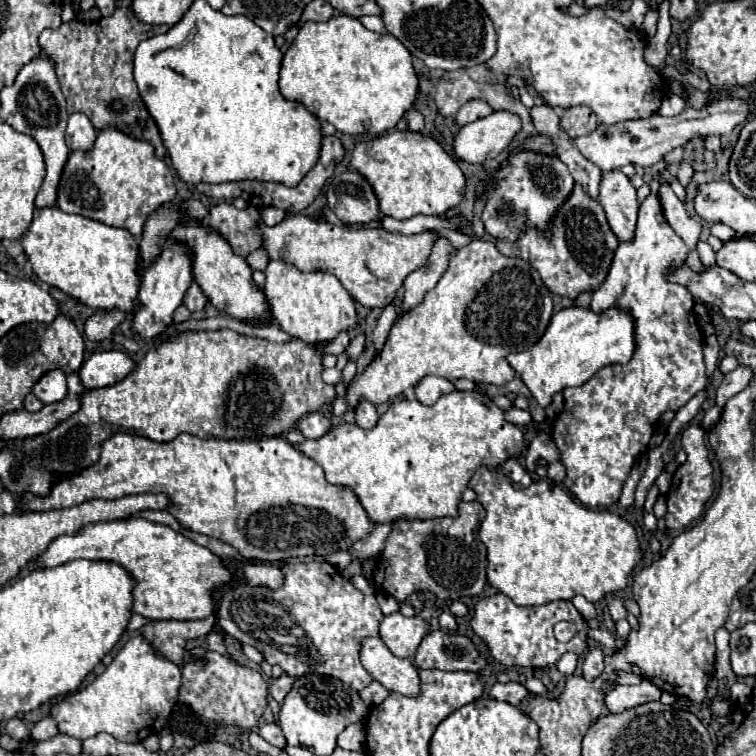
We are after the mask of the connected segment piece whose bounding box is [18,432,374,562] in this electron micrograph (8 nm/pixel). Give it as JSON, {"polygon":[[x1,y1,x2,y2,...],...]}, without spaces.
{"polygon":[[116,432,102,442,96,464,72,476,58,478,46,496,24,492,18,498,18,510,46,512,70,508,92,498,122,498,126,494,168,496,170,504,166,512,170,512,186,530,218,538,234,546,248,560,278,562,288,556,324,556,348,550,374,528,374,524,368,528,368,516,364,516,364,508,356,504,356,496,348,492,348,488,328,484,322,468,300,454,282,436,262,440,204,440,192,434,180,434,172,442,154,442,144,436]]}

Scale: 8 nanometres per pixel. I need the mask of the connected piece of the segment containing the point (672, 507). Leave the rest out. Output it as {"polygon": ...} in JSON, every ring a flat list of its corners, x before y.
{"polygon":[[690,424,682,430,682,448,688,454,688,460,674,472,672,476,672,486,666,494,666,504,668,504,668,512,666,512,666,526,670,530,682,530,688,528,694,520,698,520,704,512,704,506,708,502,708,498,714,492,714,478,712,478,712,464,708,460,708,450,706,450,706,442,704,442,704,428,700,424]]}

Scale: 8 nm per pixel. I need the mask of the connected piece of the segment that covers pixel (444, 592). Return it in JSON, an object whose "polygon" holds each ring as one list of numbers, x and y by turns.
{"polygon":[[460,502,456,518,394,524,378,560,382,578,378,588,398,602,420,590,430,590,438,598,452,602,464,596,478,596,486,586,486,548,474,534,478,524,480,508,476,508,476,502]]}

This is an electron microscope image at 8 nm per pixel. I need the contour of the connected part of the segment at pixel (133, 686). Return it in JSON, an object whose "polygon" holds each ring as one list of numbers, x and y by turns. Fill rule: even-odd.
{"polygon":[[134,636,114,656,104,674,86,688,58,700,52,706,52,718,58,722,60,734,78,740,106,732,120,742,140,742,150,734,158,734,166,726,178,698,180,674,180,668,156,656,140,636]]}

